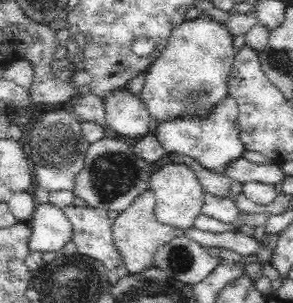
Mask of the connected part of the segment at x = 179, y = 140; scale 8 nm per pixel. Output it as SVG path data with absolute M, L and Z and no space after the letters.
M232 96L225 97L207 118L176 118L161 122L155 131L155 138L166 153L182 153L191 157L215 174L223 174L245 151L238 131L238 106Z

